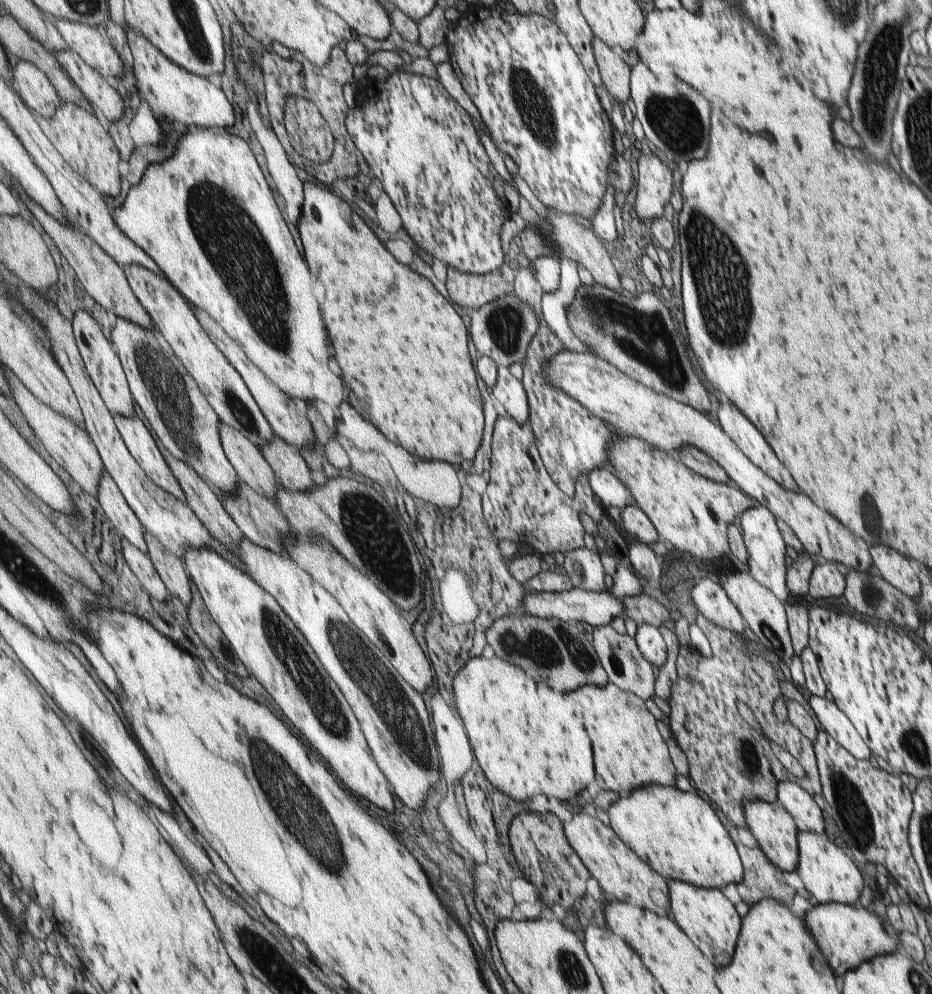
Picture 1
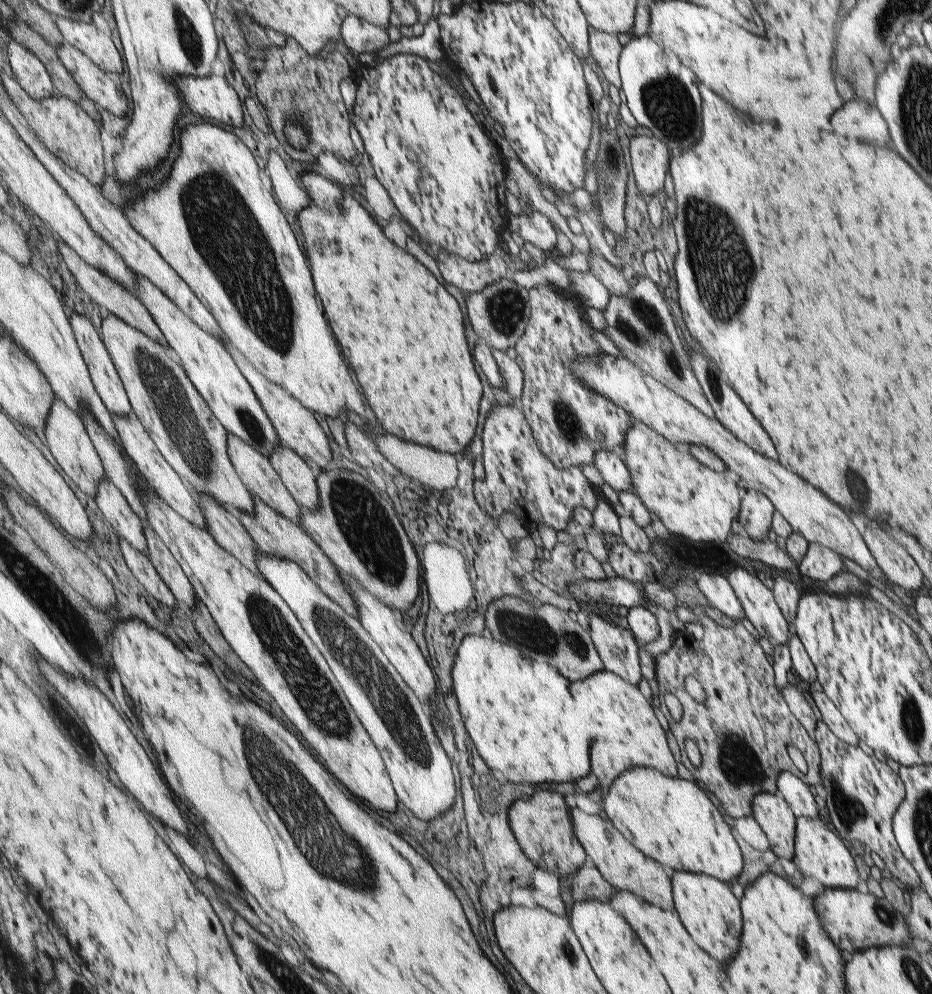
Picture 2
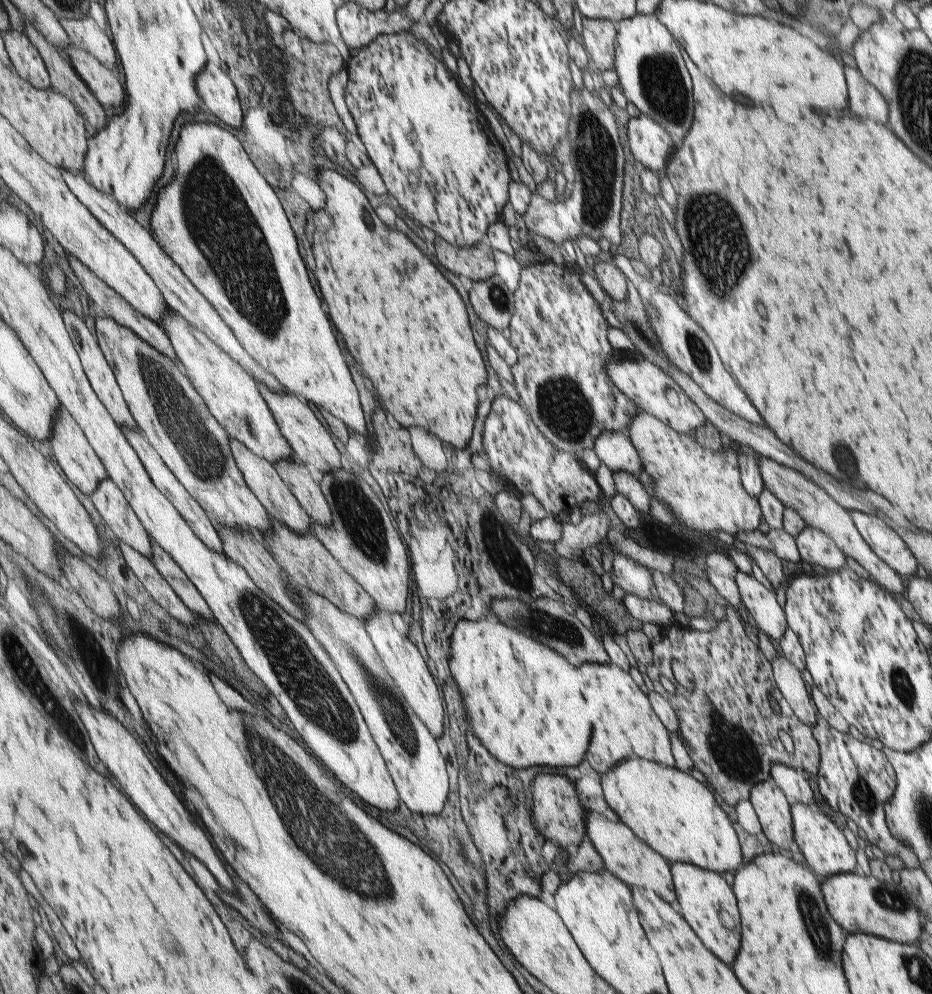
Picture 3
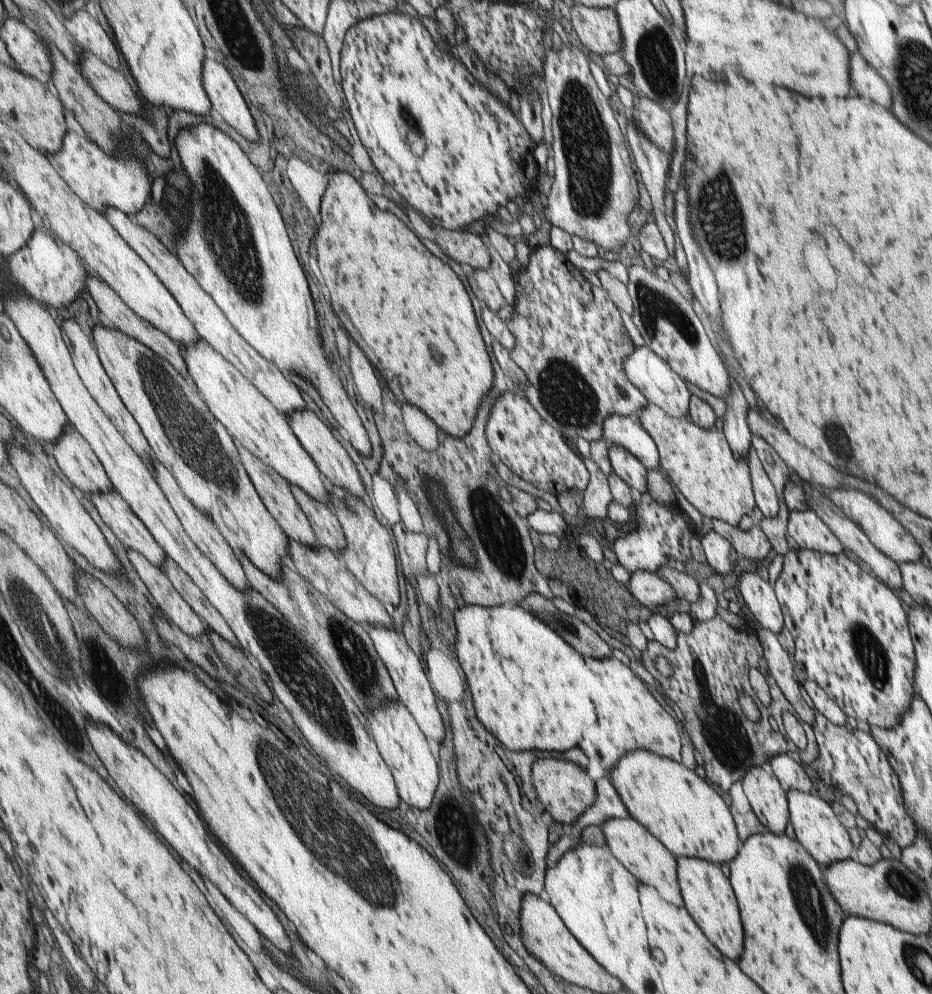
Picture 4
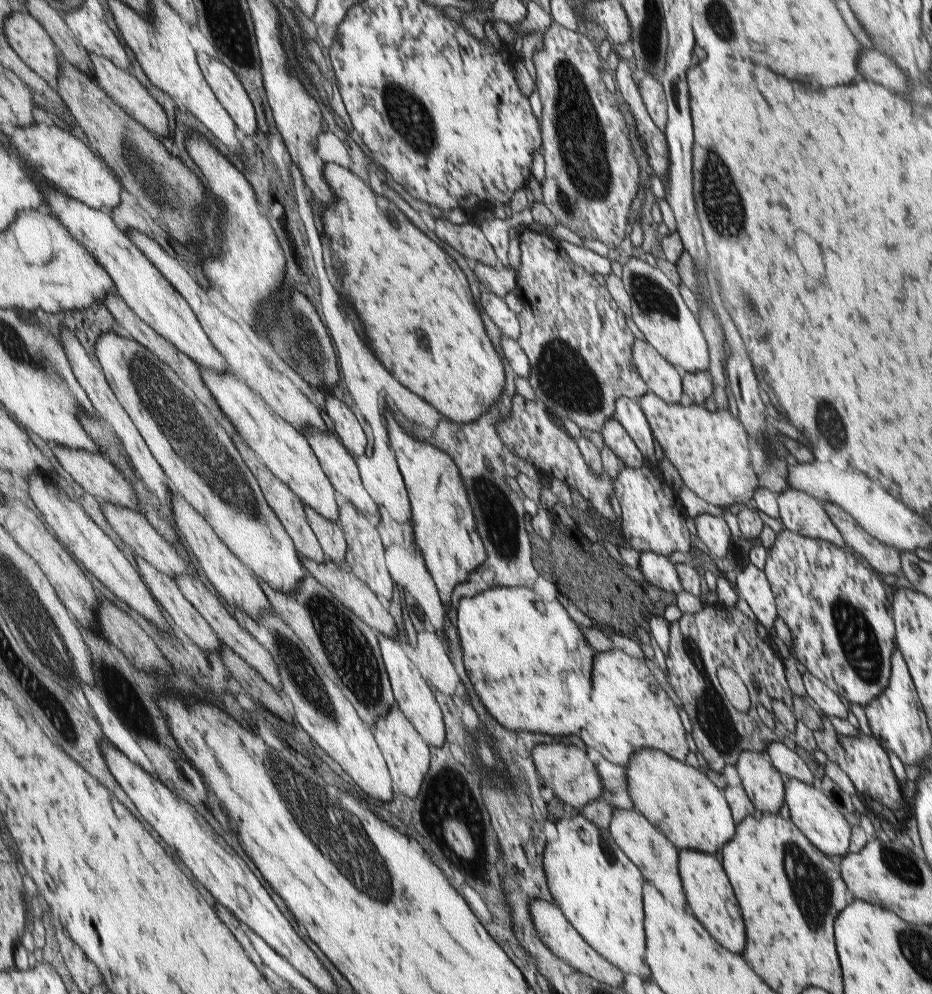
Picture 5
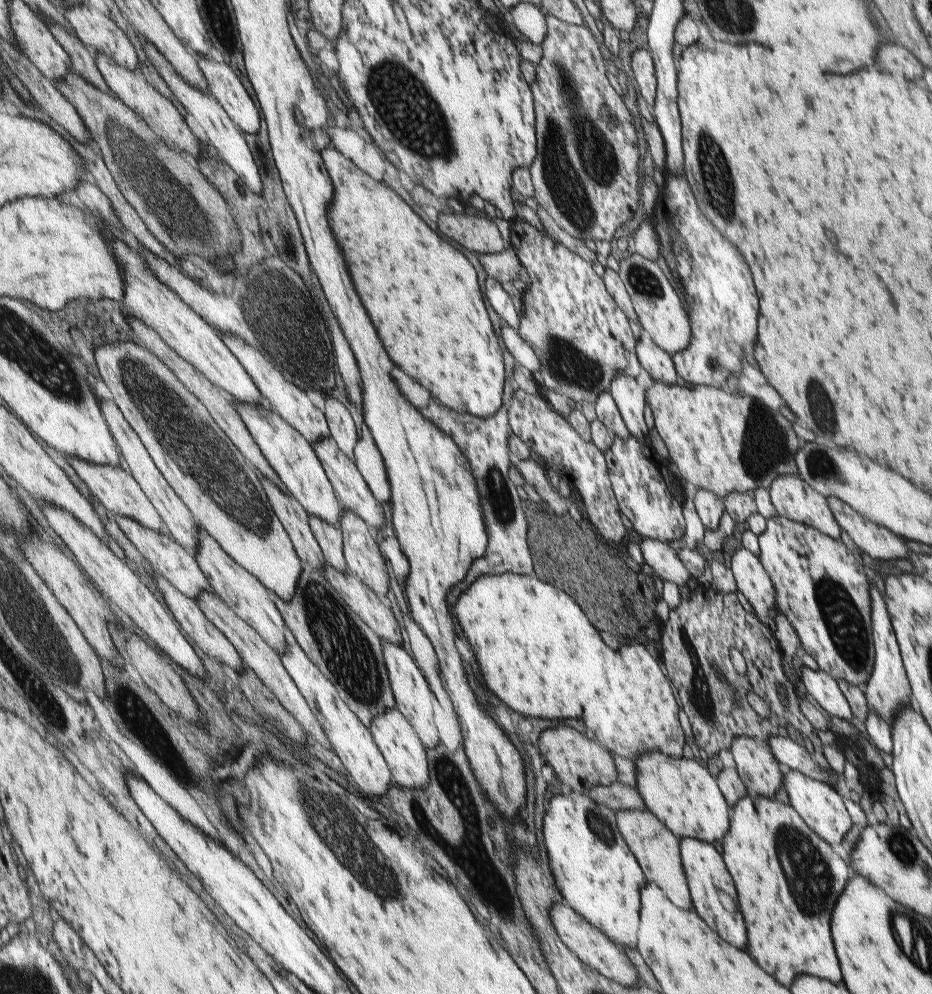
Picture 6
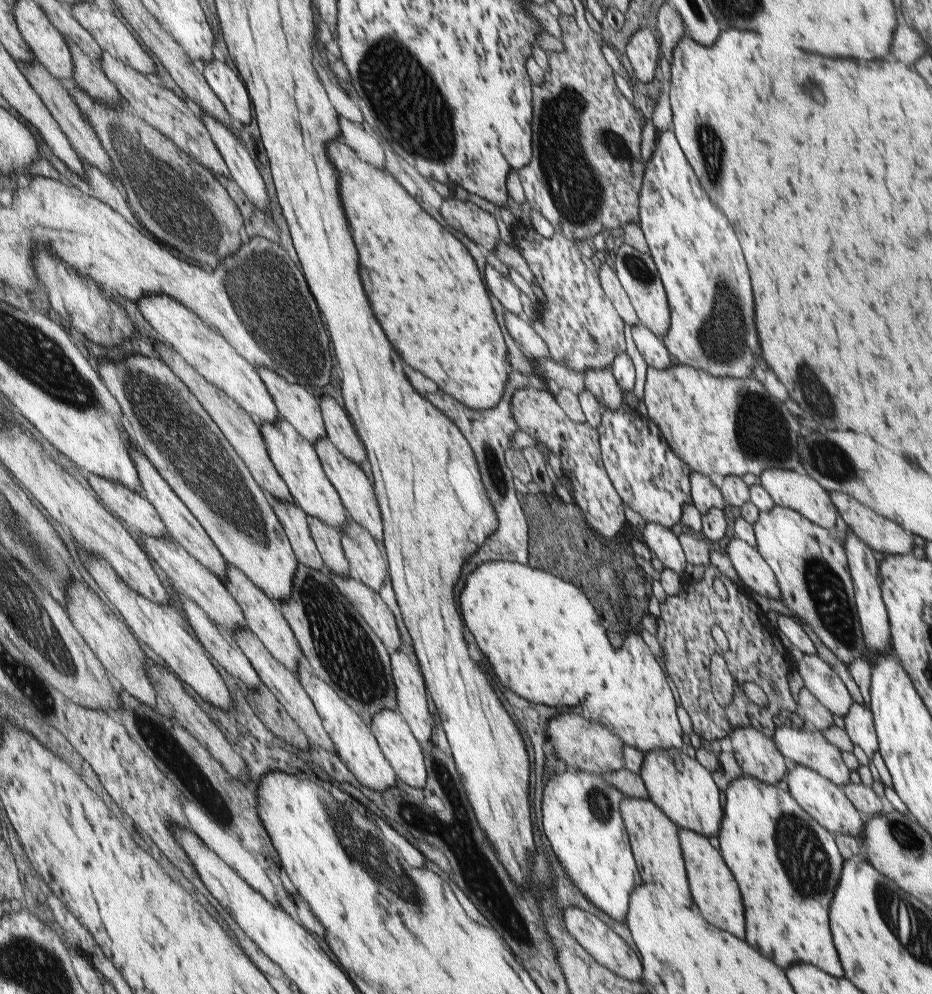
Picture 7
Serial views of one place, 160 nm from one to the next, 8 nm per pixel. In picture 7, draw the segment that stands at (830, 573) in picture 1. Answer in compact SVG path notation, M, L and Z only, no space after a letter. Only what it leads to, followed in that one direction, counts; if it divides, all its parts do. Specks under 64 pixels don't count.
M767 469L764 470L760 477L760 485L765 492L771 497L774 506L788 508L798 512L801 516L806 517L813 524L821 528L831 530L837 520L836 508L832 505L828 492L819 486L815 479L807 476L804 471L790 471L787 469Z

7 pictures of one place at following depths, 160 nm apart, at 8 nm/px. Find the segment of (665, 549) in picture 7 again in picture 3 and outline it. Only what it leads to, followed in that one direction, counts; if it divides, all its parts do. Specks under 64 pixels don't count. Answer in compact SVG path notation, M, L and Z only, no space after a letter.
M624 594L622 604L629 616L641 624L655 624L659 628L670 627L675 624L673 612L663 605L661 600L656 603L635 595Z

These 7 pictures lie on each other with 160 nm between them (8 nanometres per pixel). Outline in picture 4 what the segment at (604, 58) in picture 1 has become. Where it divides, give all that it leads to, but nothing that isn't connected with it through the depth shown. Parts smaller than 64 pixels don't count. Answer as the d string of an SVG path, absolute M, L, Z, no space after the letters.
M575 5L565 10L579 42L594 57L620 52L621 35L614 9L594 9Z

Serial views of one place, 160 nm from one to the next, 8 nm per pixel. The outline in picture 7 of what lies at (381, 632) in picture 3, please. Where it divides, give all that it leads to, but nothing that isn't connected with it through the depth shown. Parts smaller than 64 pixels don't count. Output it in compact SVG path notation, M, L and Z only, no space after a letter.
M405 651L390 653L392 671L398 692L398 710L411 725L411 730L425 746L431 740L433 724L431 724L431 708L425 688L425 677L419 666L405 654Z

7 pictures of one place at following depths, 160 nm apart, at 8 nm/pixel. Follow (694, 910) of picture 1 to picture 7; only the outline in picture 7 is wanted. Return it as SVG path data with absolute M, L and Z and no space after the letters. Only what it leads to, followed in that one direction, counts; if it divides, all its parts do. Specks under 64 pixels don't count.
M687 829L681 830L679 840L682 843L683 862L685 862L686 876L689 878L693 907L697 908L701 916L715 928L725 930L733 934L735 938L743 940L741 896L739 896L734 876L719 856L719 852L709 844L707 838Z

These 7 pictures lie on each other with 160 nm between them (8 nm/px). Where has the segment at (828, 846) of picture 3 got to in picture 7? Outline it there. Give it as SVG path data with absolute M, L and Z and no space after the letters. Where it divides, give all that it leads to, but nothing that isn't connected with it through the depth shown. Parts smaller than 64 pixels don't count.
M790 764L789 767L790 770L786 774L787 780L785 780L788 792L813 820L818 821L824 829L834 835L857 836L861 834L864 819L845 798L844 790L841 787L834 785L826 777L819 776L819 773L800 764Z

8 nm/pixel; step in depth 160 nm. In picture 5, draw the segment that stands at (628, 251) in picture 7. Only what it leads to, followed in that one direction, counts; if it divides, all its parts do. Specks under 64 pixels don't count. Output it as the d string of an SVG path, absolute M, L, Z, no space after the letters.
M631 257L621 268L620 279L629 298L631 320L643 333L644 340L680 373L708 370L708 348L698 320L685 306L678 288L658 268Z

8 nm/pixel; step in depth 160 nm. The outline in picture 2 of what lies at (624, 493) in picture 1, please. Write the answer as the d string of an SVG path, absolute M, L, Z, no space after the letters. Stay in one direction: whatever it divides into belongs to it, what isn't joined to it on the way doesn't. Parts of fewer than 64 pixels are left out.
M599 451L594 456L593 465L601 480L616 493L632 491L632 480L627 467L613 451Z

